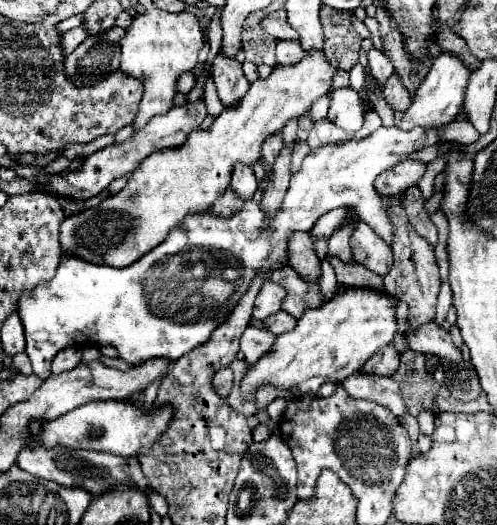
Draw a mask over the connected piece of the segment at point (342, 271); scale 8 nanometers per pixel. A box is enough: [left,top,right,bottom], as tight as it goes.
[330,257,384,291]

